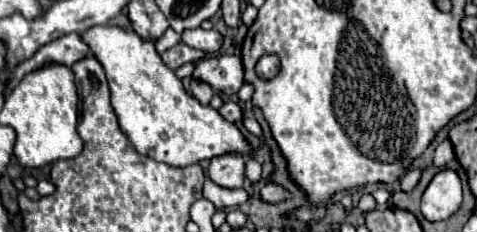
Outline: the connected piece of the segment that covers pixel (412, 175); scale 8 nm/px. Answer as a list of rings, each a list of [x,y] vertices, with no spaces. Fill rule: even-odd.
[[[411,168],[411,170],[401,178],[401,188],[403,188],[405,192],[409,192],[409,190],[417,184],[419,178],[421,178],[421,170],[419,170],[419,168]]]

